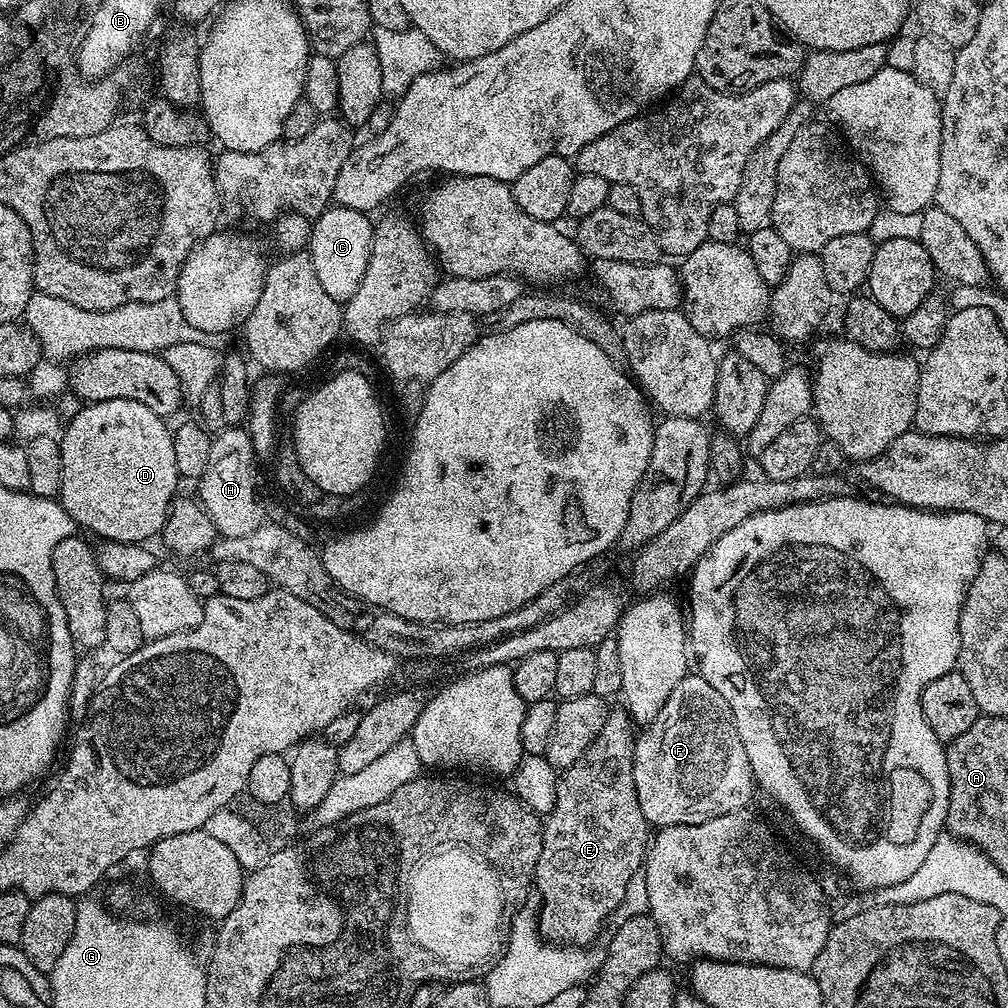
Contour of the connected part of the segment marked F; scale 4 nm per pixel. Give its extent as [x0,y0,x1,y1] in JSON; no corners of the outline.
[632,674,754,829]

